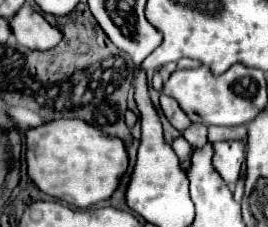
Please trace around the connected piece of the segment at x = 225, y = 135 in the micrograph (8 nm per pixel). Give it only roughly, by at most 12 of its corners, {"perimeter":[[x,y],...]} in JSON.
{"perimeter":[[246,126],[208,128],[208,141],[247,139]]}

